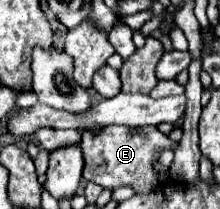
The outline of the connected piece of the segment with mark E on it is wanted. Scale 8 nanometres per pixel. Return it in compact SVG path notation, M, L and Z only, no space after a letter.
M146 125L140 129L128 127L102 127L100 131L82 131L82 151L84 151L84 179L102 185L104 189L118 189L118 187L132 187L134 193L152 193L156 189L156 171L154 159L160 157L166 149L176 149L178 143L172 141L168 135L160 133L158 127Z

